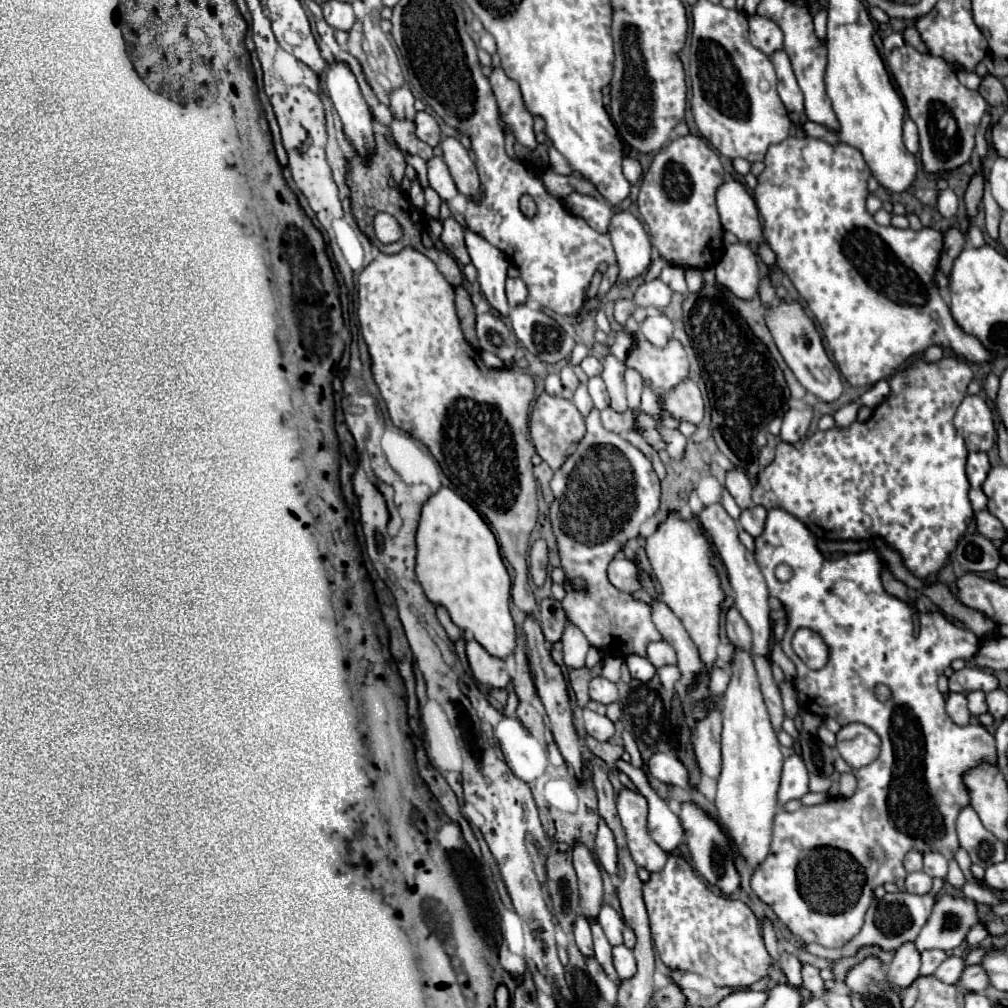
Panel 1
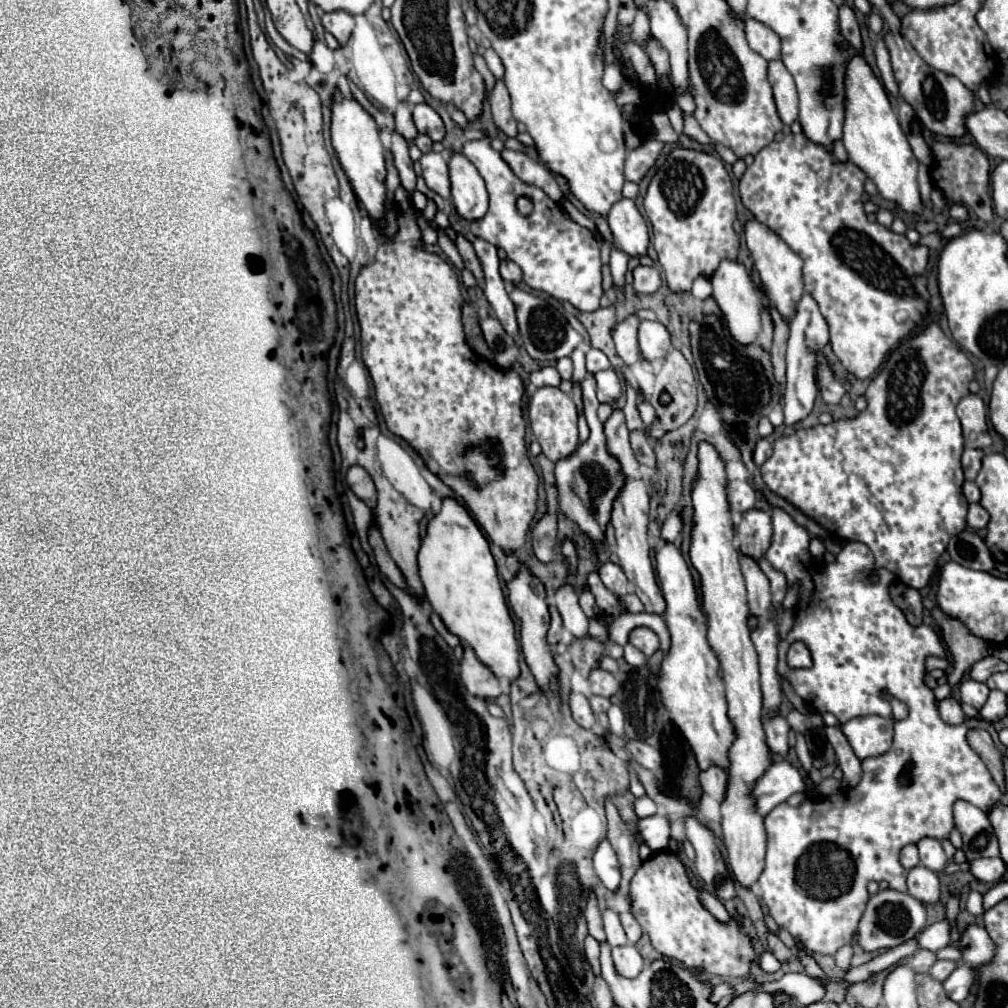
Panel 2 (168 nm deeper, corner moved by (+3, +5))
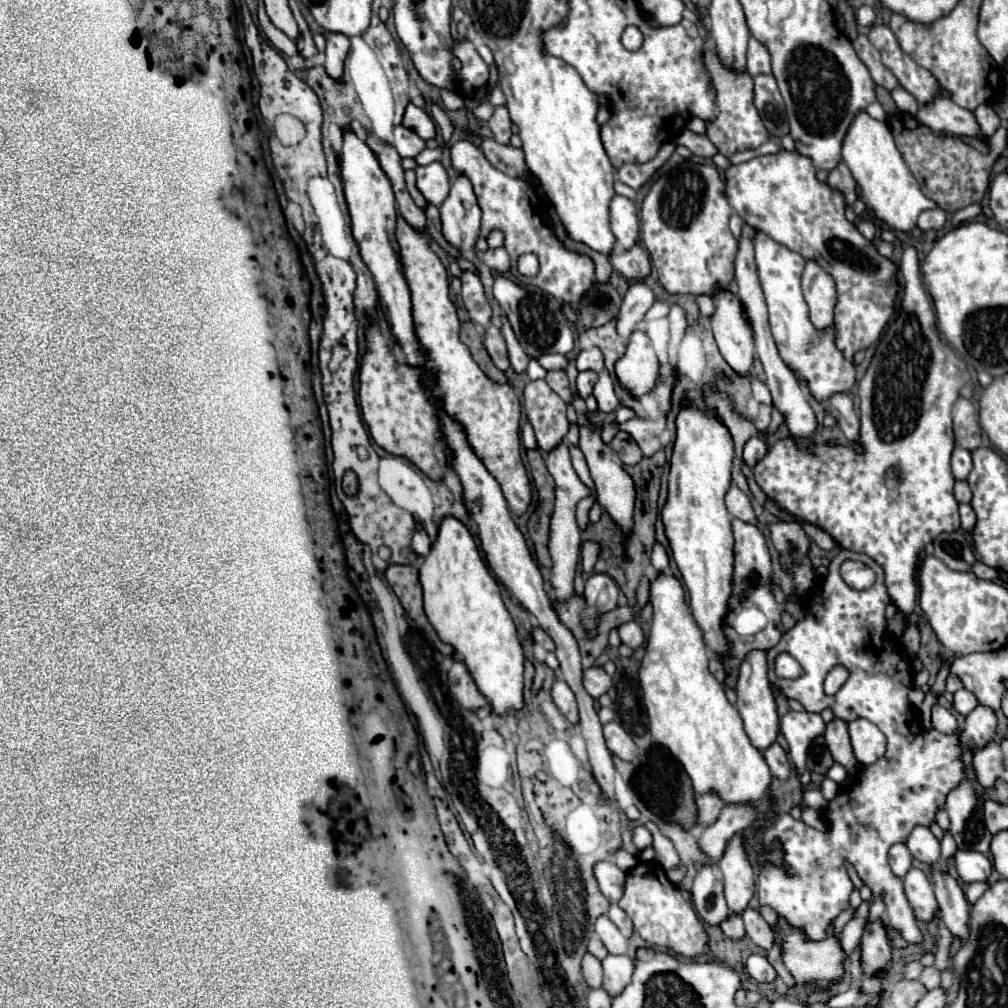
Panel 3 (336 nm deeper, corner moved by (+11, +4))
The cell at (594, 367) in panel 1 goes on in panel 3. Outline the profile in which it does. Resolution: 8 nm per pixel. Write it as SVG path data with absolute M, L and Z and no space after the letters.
M589 348L589 350L581 350L575 358L577 362L577 370L593 370L593 372L601 372L603 370L603 352L599 348Z

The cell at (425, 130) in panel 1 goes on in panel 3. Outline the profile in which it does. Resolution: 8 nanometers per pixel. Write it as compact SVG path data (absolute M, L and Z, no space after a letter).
M409 104L403 116L403 126L411 128L415 134L419 134L423 140L435 138L435 122L427 114L427 110L417 108L415 104Z

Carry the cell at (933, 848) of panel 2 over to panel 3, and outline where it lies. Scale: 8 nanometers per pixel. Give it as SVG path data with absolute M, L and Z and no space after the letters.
M917 826L909 840L907 840L907 848L911 852L911 856L923 864L929 864L929 866L935 866L937 860L939 860L939 840L931 834L929 828L925 826Z

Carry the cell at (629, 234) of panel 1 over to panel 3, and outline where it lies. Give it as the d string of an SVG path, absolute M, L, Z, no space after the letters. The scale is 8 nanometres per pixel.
M625 196L611 200L611 232L623 250L631 250L639 238L639 218L633 202Z

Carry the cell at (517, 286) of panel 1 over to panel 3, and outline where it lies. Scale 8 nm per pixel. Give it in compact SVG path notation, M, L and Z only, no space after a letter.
M495 248L495 250L487 250L483 254L479 254L479 258L497 274L505 274L509 272L509 256L505 252L505 248Z

